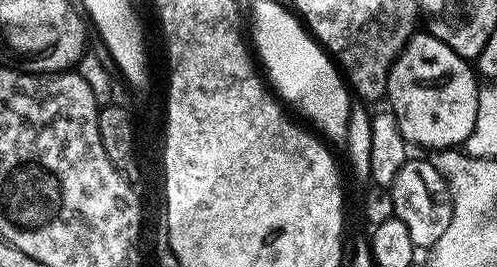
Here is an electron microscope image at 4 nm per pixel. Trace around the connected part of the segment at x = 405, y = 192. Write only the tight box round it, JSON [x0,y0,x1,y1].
[388,157,454,249]

